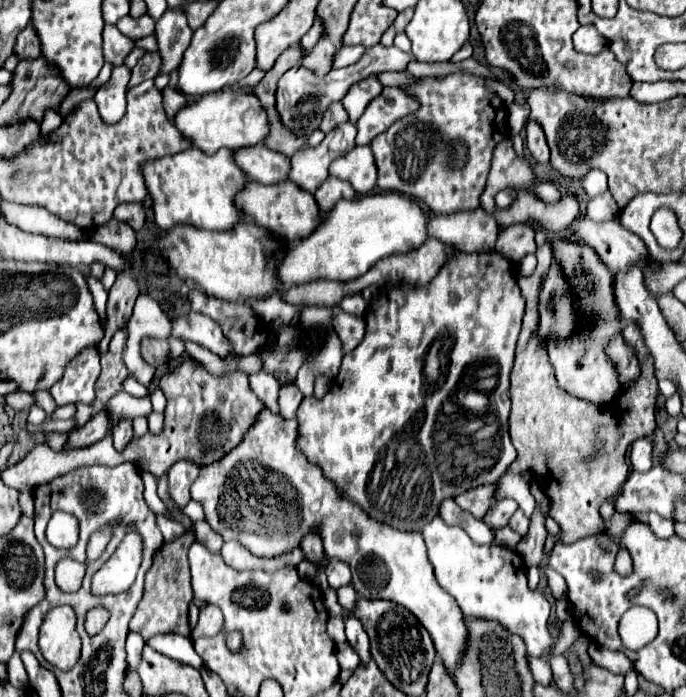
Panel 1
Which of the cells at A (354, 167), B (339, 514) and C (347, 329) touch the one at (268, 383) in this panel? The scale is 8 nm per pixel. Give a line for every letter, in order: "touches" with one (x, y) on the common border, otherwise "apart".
A: apart
B: touches (271, 410)
C: apart

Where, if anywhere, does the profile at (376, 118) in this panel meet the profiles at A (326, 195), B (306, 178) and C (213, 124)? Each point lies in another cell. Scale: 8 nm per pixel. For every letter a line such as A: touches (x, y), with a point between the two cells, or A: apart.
A: apart
B: touches (355, 134)
C: apart

